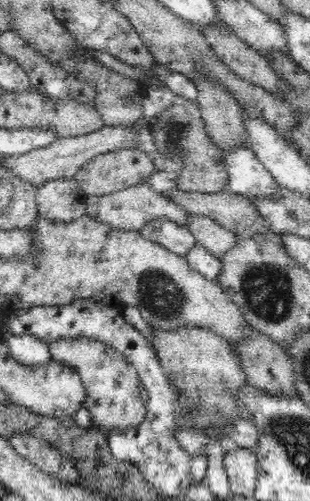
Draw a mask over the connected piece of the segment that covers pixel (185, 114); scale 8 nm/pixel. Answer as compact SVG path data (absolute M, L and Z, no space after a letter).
M178 95L171 107L155 119L153 132L156 148L171 159L176 159L176 157L183 159L183 169L177 180L176 189L178 190L204 194L227 190L229 176L225 154L220 148L214 146L212 139L206 134L205 127L198 103Z

